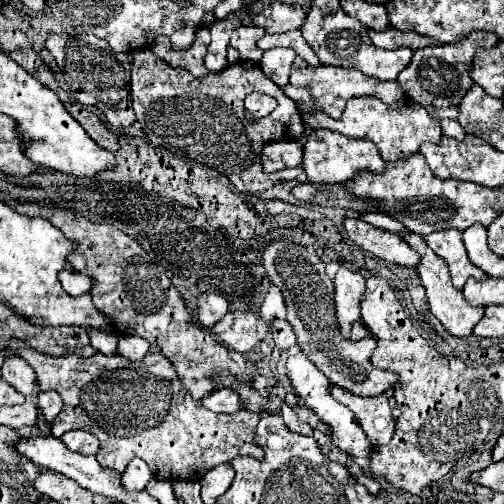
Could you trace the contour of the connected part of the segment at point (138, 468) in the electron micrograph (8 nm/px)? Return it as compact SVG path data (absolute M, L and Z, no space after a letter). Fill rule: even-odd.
M133 458L127 466L127 470L123 472L123 486L127 490L133 490L133 492L141 492L145 490L147 482L153 478L149 466L137 458Z

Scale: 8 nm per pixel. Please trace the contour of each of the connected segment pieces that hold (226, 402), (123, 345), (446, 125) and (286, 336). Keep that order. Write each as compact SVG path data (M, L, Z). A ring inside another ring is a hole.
M221 388L221 390L205 396L201 400L201 404L207 410L211 410L211 412L231 414L231 412L239 412L241 410L241 402L237 400L237 394L235 392L229 392L229 388Z
M121 336L117 354L125 356L129 360L139 360L149 352L149 342L139 336Z
M443 120L443 122L441 122L441 130L443 130L445 136L455 138L455 140L459 140L459 142L465 138L465 130L461 128L461 124L459 124L457 120Z
M275 320L273 328L271 328L271 334L273 334L273 340L279 348L289 348L297 342L295 332L293 332L293 328L287 320Z

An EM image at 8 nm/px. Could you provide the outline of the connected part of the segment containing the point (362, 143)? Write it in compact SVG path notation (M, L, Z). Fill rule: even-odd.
M315 130L313 136L309 136L305 148L303 148L303 170L307 174L309 182L315 184L341 184L347 180L353 180L353 174L359 170L369 172L381 172L385 162L379 156L379 150L369 140L357 140L343 136L333 130Z

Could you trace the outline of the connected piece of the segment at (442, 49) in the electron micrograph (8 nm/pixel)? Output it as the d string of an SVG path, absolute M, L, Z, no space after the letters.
M475 32L473 36L467 36L465 40L457 44L437 44L423 50L415 50L413 60L405 72L397 76L397 82L401 84L403 92L421 104L431 118L443 120L443 118L457 118L459 102L465 96L465 92L471 88L471 68L473 68L473 56L477 48L489 48L497 44L497 36L489 36L489 32Z

